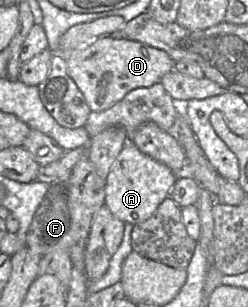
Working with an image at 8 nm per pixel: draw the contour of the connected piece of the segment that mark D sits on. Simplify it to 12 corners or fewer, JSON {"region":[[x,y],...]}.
{"region":[[101,37],[66,57],[90,110],[175,69],[167,52]]}

